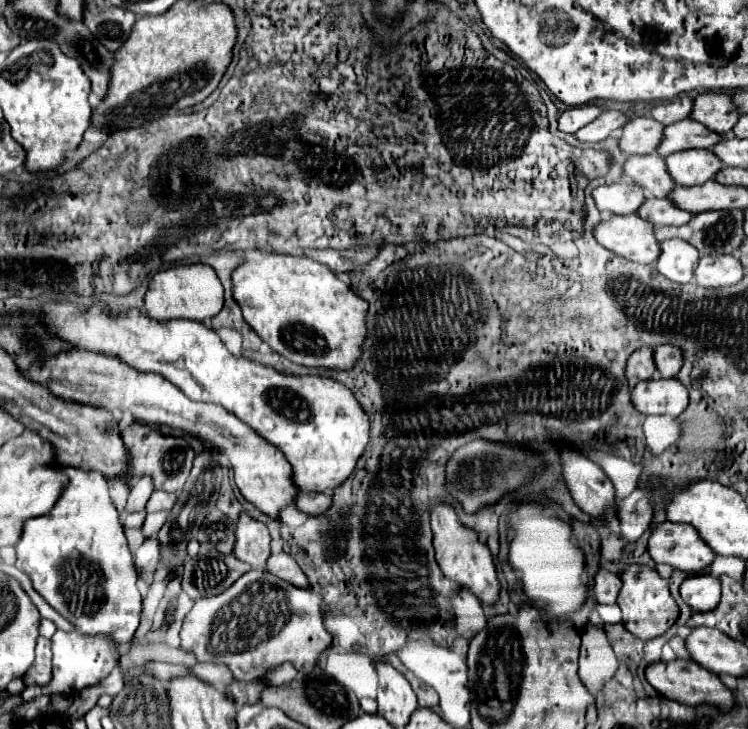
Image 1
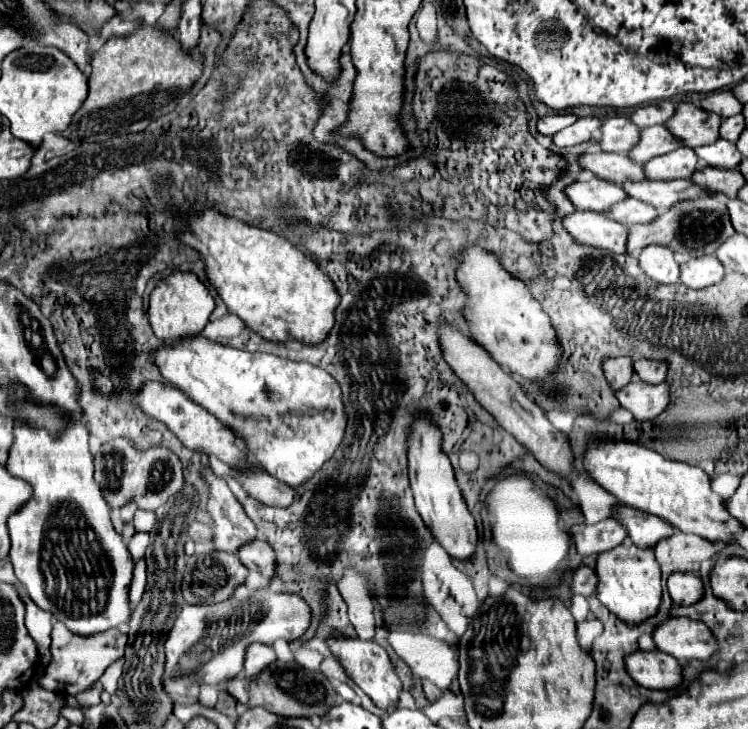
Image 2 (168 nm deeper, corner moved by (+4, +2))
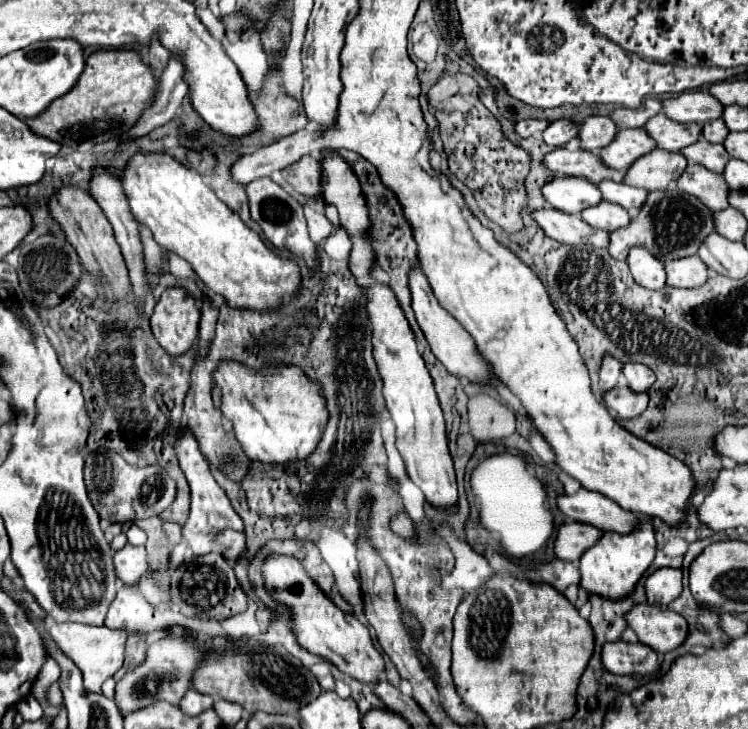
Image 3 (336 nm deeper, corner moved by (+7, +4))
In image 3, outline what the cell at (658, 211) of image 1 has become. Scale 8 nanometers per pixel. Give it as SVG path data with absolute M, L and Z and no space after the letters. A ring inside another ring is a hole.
M601 201L599 205L585 209L583 219L591 227L605 229L605 231L615 231L631 223L629 211L625 211L625 207L619 207L617 203L611 203L611 201Z

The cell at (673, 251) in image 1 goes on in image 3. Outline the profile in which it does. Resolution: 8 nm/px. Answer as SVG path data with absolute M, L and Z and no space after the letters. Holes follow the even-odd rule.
M633 247L627 257L629 269L633 279L637 279L639 285L647 289L663 289L665 287L665 267L663 263L651 255L645 247Z

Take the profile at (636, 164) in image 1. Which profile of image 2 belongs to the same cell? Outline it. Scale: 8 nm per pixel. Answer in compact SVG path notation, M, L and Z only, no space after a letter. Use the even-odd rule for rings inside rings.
M582 153L578 157L578 165L586 171L592 171L596 177L612 181L620 185L622 181L644 181L642 165L630 161L624 153Z

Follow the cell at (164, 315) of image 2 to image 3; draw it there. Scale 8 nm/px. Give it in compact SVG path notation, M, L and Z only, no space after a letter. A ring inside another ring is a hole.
M167 287L151 315L151 331L171 355L185 353L199 333L201 309L185 287Z

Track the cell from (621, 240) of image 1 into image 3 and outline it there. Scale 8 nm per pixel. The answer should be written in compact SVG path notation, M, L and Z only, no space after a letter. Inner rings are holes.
M545 207L533 213L533 219L551 239L565 245L589 243L593 247L609 247L609 231L589 227L579 215L569 215L553 207Z

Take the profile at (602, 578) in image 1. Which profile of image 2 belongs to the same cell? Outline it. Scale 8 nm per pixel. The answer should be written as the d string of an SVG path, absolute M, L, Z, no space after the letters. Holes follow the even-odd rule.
M580 565L580 567L574 571L572 581L570 581L572 593L580 593L580 595L584 595L584 597L594 595L596 585L598 585L598 577L596 577L594 569L588 567L588 565Z

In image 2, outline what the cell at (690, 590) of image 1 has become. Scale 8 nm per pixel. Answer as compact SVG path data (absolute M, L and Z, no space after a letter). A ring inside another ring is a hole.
M672 573L666 585L670 599L678 605L694 605L704 593L702 579L692 573Z

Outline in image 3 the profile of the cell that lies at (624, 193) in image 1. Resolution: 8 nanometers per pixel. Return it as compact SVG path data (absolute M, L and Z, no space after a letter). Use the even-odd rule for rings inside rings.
M555 177L541 191L547 203L563 213L581 213L603 199L599 187L581 177Z

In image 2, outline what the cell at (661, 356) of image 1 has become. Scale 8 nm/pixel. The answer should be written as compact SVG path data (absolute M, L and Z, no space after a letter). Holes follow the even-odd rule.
M650 359L634 361L634 373L644 383L664 383L666 381L666 365L662 361L650 361Z

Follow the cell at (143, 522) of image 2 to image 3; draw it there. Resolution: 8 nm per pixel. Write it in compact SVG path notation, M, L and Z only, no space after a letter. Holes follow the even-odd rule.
M131 523L129 529L127 529L127 539L129 539L131 545L145 545L147 535L145 535L145 531L141 527L137 527L135 523Z

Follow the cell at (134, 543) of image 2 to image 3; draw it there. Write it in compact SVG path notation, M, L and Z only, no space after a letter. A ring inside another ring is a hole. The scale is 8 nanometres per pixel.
M125 545L121 551L115 553L115 567L117 577L123 583L137 583L143 575L147 575L147 561L145 561L145 547Z

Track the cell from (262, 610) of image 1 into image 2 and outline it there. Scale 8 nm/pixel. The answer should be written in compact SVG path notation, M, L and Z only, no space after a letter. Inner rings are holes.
M244 585L236 589L232 599L210 605L210 607L198 607L198 605L184 605L182 613L178 615L174 627L168 631L166 637L166 665L164 665L164 677L162 685L168 695L192 695L198 697L198 683L206 685L220 685L244 669L244 651L250 643L272 643L276 639L294 641L306 633L310 627L310 607L294 593L276 593L272 589L260 589L260 591L248 591Z

